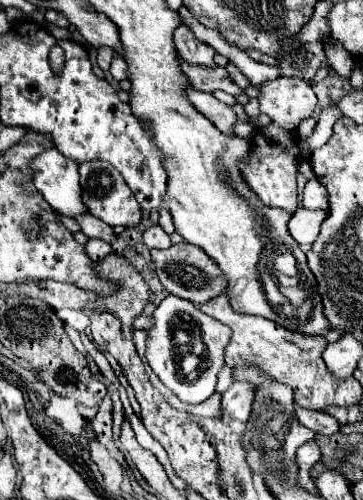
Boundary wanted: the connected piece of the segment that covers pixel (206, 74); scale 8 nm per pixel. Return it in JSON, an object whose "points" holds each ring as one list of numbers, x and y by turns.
{"points":[[182,62,182,70,188,76,188,80,194,84,196,90,202,92,214,92,214,90,224,90,228,94,244,94,244,90,240,86,234,84,234,80,228,76,226,68,202,68,202,66,192,66]]}

